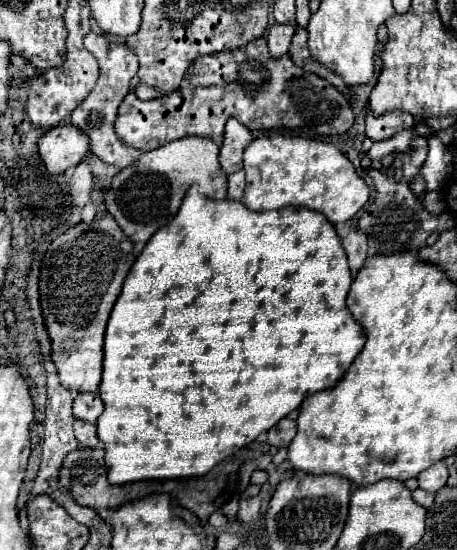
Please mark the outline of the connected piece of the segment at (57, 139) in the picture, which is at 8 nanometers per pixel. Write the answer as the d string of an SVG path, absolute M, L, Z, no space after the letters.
M61 123L39 139L39 155L47 171L57 175L67 167L81 163L89 151L89 145L91 141L83 131L77 131L71 123Z

